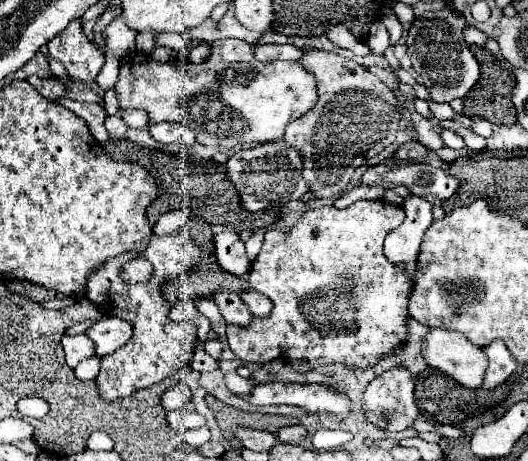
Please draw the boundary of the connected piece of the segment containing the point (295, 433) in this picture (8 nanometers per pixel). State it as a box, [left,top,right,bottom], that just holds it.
[277,425,307,445]

